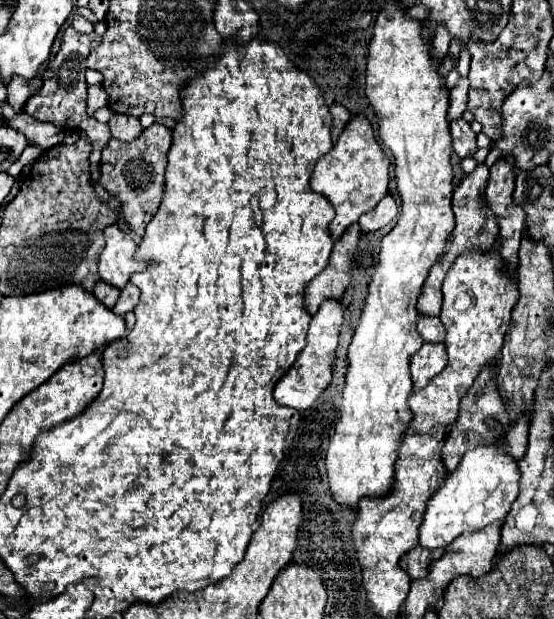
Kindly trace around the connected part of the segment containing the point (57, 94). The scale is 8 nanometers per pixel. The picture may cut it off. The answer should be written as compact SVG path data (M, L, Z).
M67 27L63 33L63 43L61 49L57 51L57 55L53 59L47 61L47 69L43 71L43 87L29 97L27 105L25 105L25 113L29 113L31 117L35 117L37 121L43 123L51 123L63 131L81 131L89 137L89 141L93 143L93 151L91 151L91 165L99 165L101 159L101 151L107 147L107 143L111 141L111 133L107 125L99 125L93 117L87 115L87 83L85 83L85 67L75 67L75 59L87 59L87 55L101 45L101 37L97 33L77 33L73 27Z

